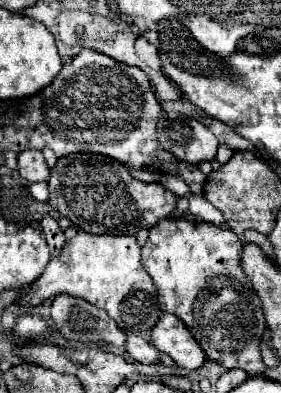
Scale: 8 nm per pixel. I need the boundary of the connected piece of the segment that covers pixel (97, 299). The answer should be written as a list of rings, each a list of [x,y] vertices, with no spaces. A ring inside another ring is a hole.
[[[78,231],[64,243],[62,251],[50,259],[38,281],[30,287],[22,287],[20,303],[30,307],[58,293],[68,293],[104,309],[122,331],[136,331],[136,335],[150,339],[150,331],[162,317],[162,309],[158,289],[140,261],[140,249],[134,235],[92,235]]]

